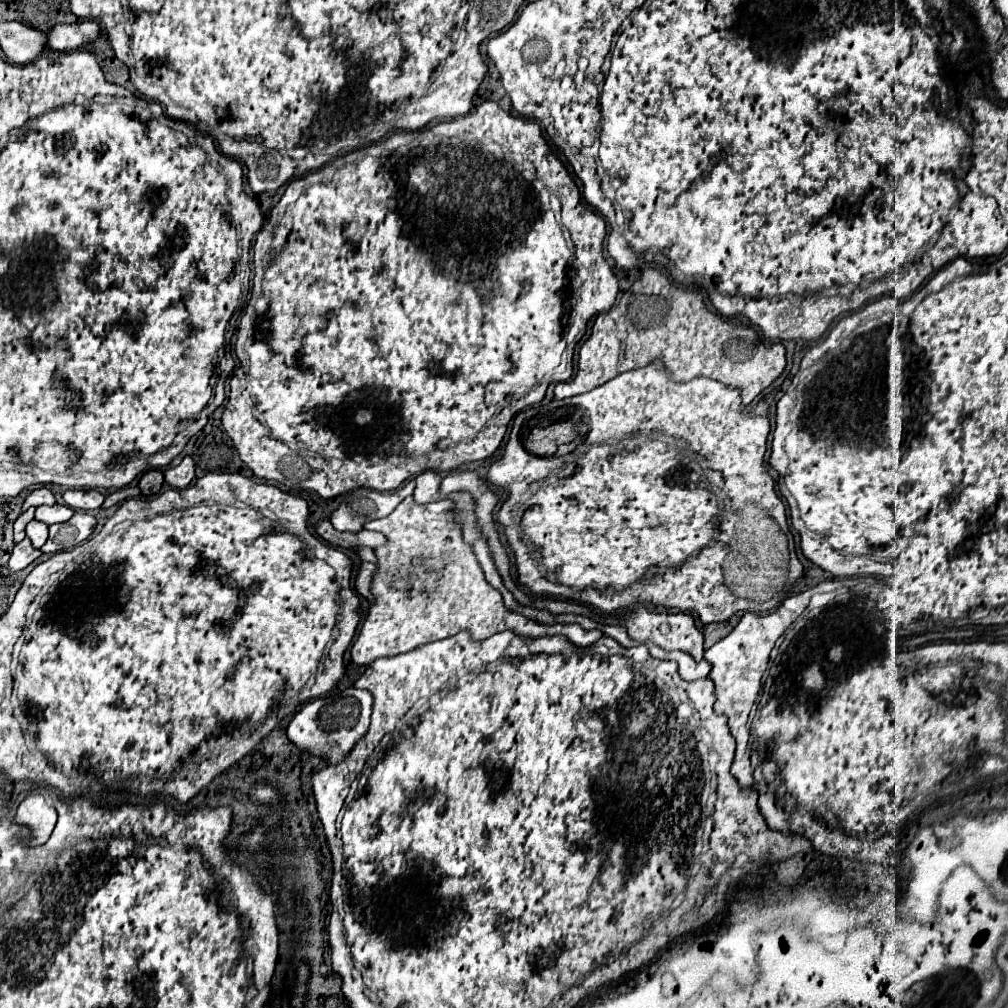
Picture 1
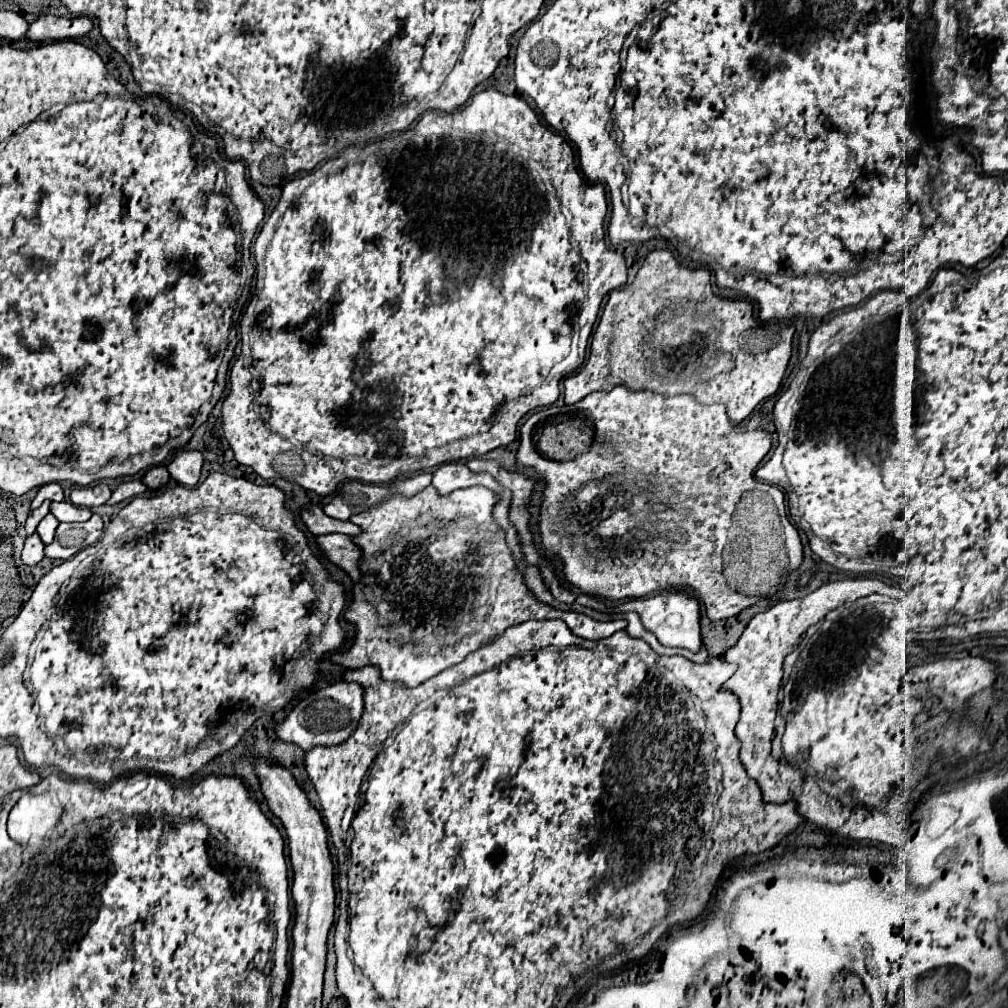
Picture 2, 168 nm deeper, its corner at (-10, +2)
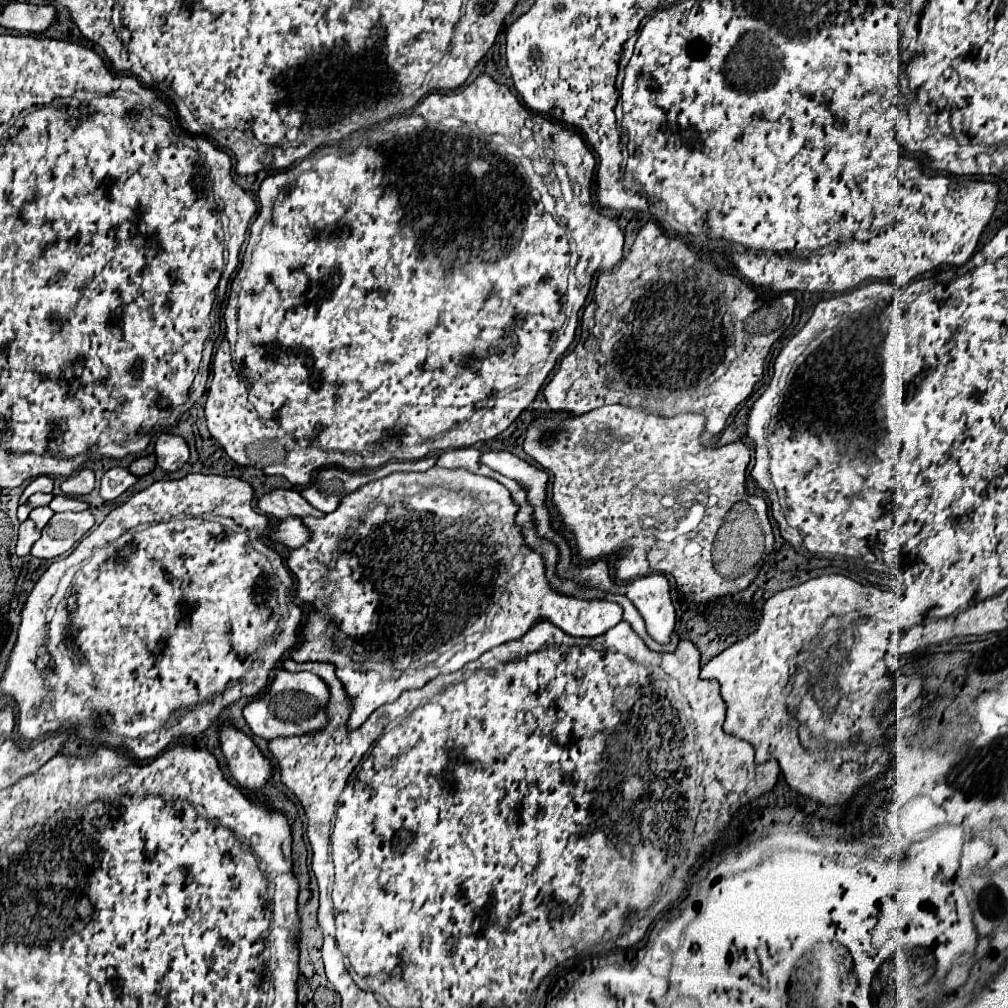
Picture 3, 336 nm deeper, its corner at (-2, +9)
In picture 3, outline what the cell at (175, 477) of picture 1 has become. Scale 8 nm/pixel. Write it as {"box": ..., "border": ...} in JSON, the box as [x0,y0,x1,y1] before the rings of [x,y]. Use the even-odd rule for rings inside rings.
{"box":[156,433,190,471],"border":[[[162,433],[156,441],[156,457],[164,471],[178,471],[188,463],[190,449],[182,437]]]}

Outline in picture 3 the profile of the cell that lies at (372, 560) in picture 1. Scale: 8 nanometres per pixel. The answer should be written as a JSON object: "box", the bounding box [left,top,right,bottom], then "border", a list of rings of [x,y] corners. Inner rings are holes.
{"box":[270,517,312,549],"border":[[[288,517],[284,519],[276,529],[272,529],[270,539],[272,541],[280,541],[292,549],[298,549],[302,545],[306,545],[310,541],[312,533],[310,529],[298,519],[298,517]]]}

